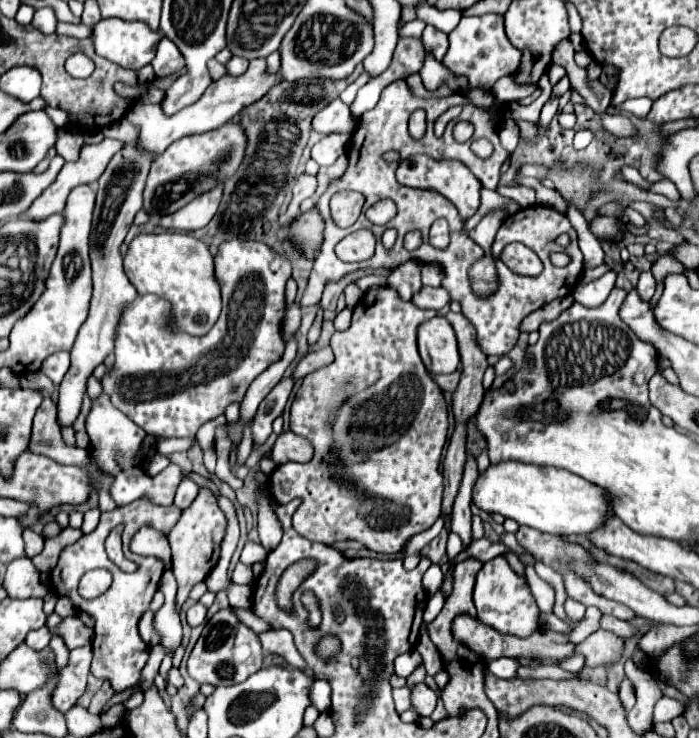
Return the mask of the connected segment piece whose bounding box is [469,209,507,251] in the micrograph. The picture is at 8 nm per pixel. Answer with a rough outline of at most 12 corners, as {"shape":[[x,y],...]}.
{"shape":[[495,209],[469,231],[475,243],[489,251],[507,211]]}

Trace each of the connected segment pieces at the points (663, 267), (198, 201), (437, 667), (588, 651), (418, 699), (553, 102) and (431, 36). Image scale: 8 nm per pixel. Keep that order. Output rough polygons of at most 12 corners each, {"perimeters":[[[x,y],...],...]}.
{"perimeters":[[[671,257],[653,263],[657,286],[650,301],[652,311],[663,293],[665,277],[681,273],[683,265]],[[223,185],[197,195],[159,225],[201,229],[217,213]],[[425,623],[415,647],[427,669],[435,677],[443,669],[443,657],[431,643]],[[603,629],[575,647],[589,667],[615,663],[623,641]],[[425,683],[411,689],[411,707],[429,717],[437,703],[437,693]],[[551,97],[541,111],[541,123],[547,125],[557,115],[559,97]],[[433,25],[423,31],[425,49],[437,61],[447,53],[447,35]]]}

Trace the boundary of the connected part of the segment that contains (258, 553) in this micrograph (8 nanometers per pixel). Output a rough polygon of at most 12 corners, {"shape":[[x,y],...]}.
{"shape":[[247,541],[240,562],[253,565],[265,561],[267,551],[259,543]]}

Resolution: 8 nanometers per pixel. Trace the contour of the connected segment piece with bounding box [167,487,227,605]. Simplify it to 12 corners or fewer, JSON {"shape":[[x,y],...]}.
{"shape":[[201,487],[167,535],[179,605],[217,565],[227,517]]}

